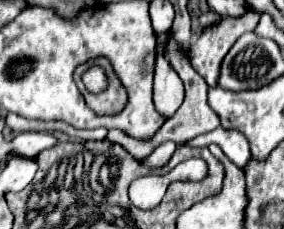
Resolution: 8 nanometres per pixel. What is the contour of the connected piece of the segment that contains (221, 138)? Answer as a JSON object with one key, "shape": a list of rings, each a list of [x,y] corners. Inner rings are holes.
{"shape":[[[216,128],[216,130],[212,130],[212,132],[204,134],[204,136],[198,136],[198,138],[190,140],[190,142],[186,142],[186,144],[190,144],[190,146],[200,146],[200,142],[202,142],[202,144],[204,144],[204,142],[206,142],[206,144],[210,144],[210,142],[218,144],[218,146],[224,150],[224,154],[226,154],[236,166],[240,166],[240,168],[244,168],[246,162],[250,162],[250,158],[252,158],[250,146],[248,146],[246,138],[244,138],[244,134],[240,134],[240,132],[236,132],[236,130]]]}

